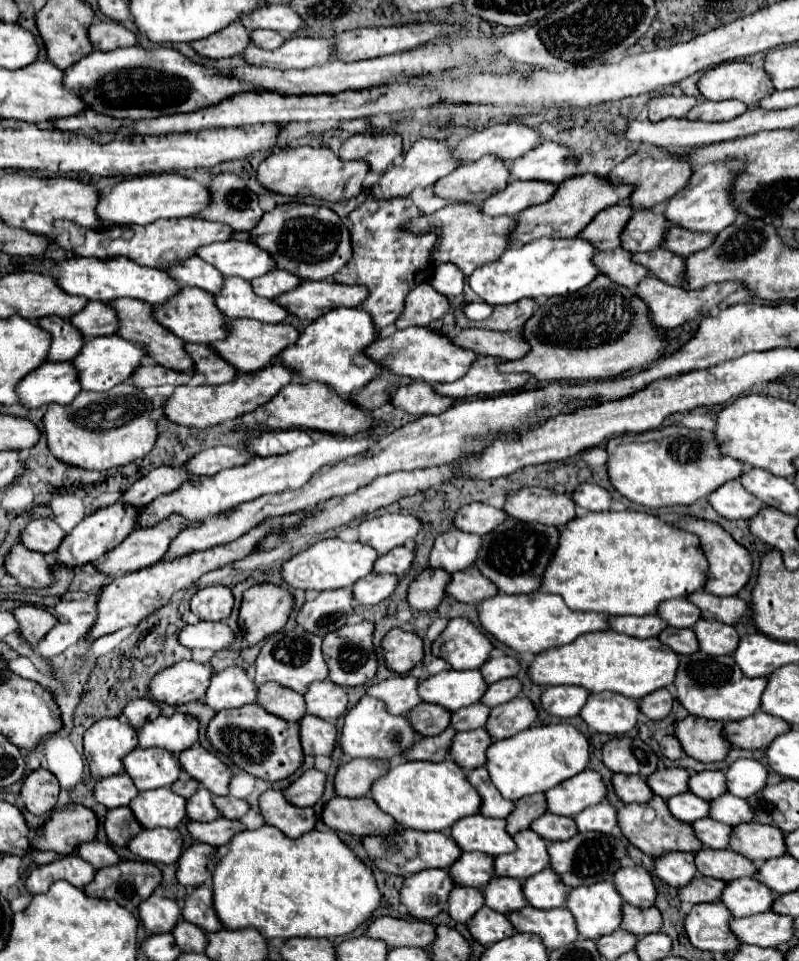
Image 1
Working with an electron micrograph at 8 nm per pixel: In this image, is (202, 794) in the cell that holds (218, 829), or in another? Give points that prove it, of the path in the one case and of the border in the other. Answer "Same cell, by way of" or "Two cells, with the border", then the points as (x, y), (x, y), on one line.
Two cells, with the border (190, 821), (210, 822), (214, 819), (219, 818), (220, 816)

